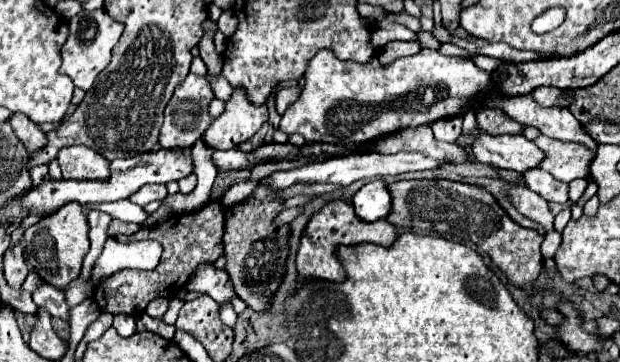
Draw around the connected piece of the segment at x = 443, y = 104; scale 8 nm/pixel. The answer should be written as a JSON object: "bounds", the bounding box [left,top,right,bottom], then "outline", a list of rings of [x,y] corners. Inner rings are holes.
{"bounds":[280,49,598,149],"outline":[[[322,49],[308,63],[304,81],[304,91],[282,115],[280,129],[288,135],[300,133],[308,143],[366,143],[376,139],[380,133],[392,133],[392,129],[402,129],[404,125],[426,125],[442,117],[488,107],[500,109],[522,125],[536,127],[548,137],[578,141],[588,149],[598,149],[596,141],[584,133],[570,109],[542,107],[532,99],[532,95],[502,95],[494,91],[492,73],[476,69],[470,59],[444,57],[434,49],[422,49],[418,55],[396,59],[388,67],[382,67],[376,57],[368,65],[340,61]]]}

